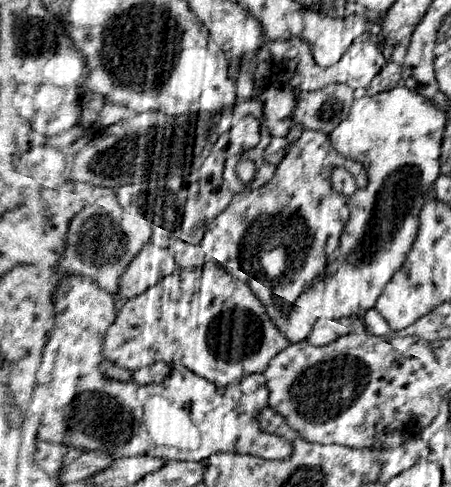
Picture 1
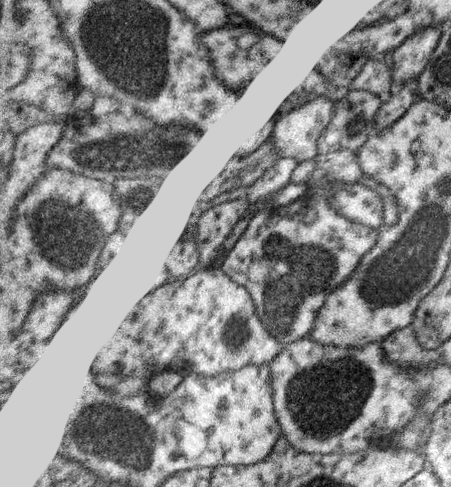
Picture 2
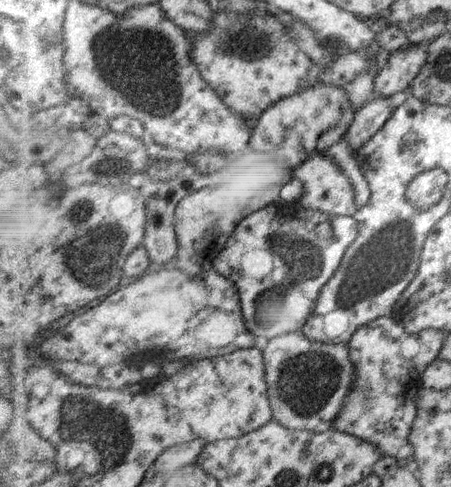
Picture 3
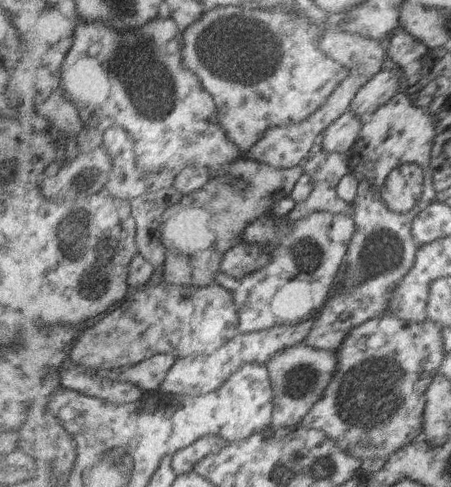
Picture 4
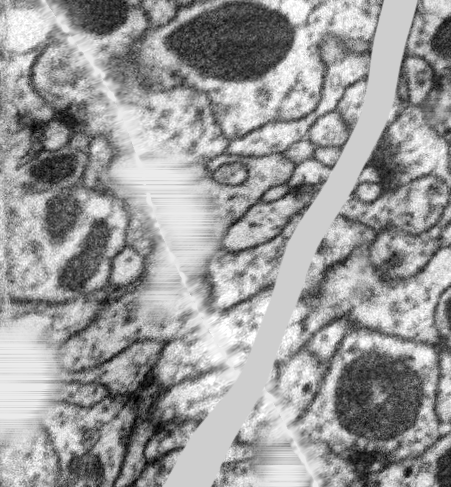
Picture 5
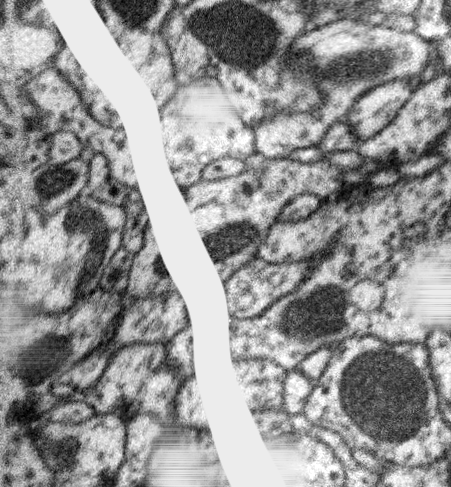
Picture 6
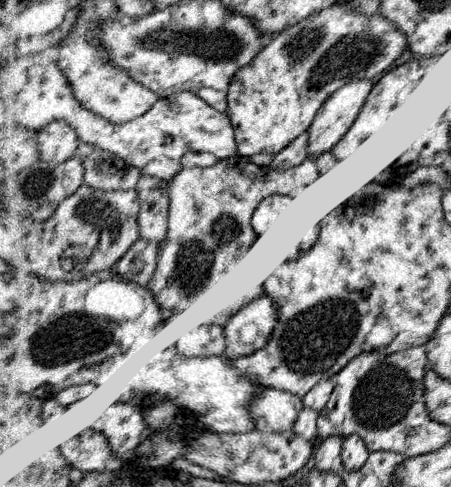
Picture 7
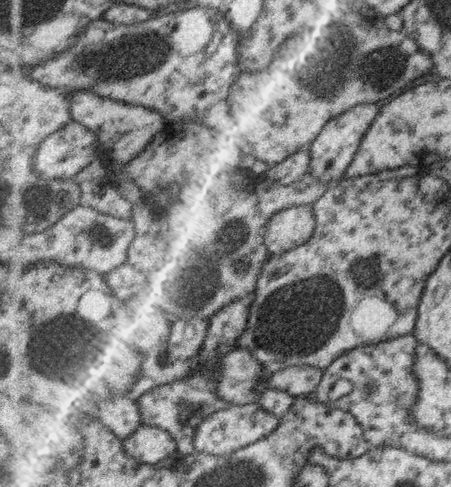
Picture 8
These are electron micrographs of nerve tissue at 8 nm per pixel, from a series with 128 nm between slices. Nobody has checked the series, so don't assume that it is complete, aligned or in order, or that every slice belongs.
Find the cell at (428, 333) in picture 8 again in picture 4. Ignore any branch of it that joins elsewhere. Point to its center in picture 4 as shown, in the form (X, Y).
(447, 409)

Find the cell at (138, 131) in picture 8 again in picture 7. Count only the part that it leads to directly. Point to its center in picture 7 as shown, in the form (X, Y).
(105, 88)

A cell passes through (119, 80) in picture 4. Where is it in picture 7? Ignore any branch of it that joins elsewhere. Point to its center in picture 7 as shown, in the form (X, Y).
(184, 123)

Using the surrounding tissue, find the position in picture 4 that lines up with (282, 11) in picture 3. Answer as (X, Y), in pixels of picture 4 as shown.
(276, 22)

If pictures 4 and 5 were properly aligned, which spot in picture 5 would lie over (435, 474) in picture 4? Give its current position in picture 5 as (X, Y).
(443, 475)

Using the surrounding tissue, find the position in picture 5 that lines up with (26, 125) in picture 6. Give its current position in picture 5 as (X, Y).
(13, 115)

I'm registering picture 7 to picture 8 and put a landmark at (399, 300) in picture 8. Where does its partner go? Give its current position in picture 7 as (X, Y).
(413, 317)

